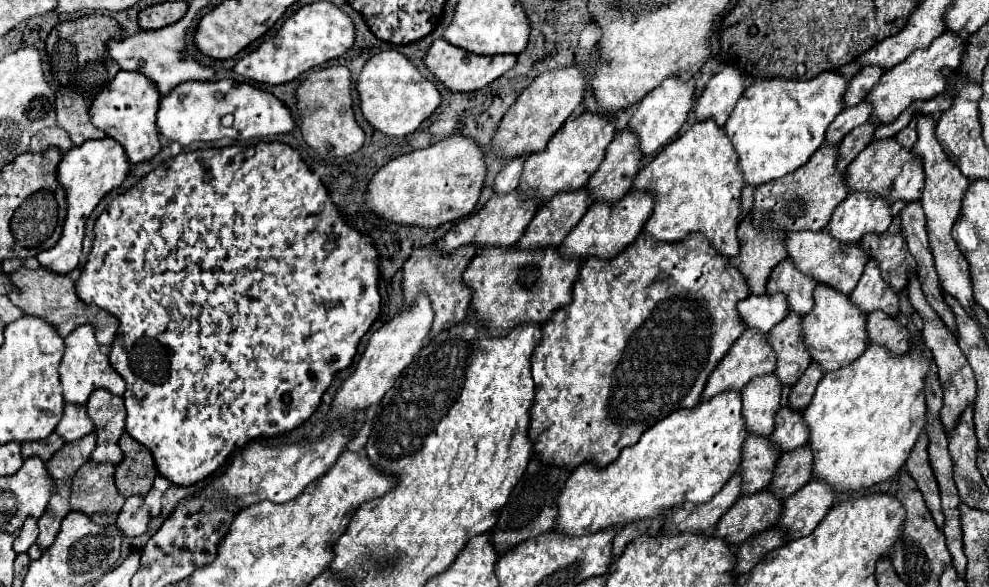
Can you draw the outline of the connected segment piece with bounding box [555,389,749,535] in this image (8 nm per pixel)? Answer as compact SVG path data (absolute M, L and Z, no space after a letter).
M741 391L719 393L693 409L673 411L649 427L639 443L623 449L611 465L599 469L593 461L579 465L557 499L559 519L555 529L569 535L585 535L655 517L663 509L685 501L709 501L741 465L741 449L749 435L741 407Z

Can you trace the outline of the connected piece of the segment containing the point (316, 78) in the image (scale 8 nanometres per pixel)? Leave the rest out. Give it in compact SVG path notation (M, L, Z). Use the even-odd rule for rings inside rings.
M341 65L311 71L307 79L297 87L297 109L301 115L303 139L321 157L327 157L327 159L347 157L363 147L365 133L355 121L349 89L351 89L351 71Z

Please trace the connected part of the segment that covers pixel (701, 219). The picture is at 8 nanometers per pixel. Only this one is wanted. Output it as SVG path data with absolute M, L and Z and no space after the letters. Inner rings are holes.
M705 119L663 147L663 151L639 171L633 189L655 193L655 207L643 227L645 233L659 241L681 241L685 235L701 231L721 255L733 257L739 253L735 231L739 225L741 191L745 185L747 181L743 181L735 149L731 149L725 131L713 119Z

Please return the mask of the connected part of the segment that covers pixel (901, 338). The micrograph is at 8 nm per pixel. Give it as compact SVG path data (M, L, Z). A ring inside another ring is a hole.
M875 311L867 315L869 343L879 343L893 353L907 353L911 349L911 333L907 327L899 325L891 315Z

